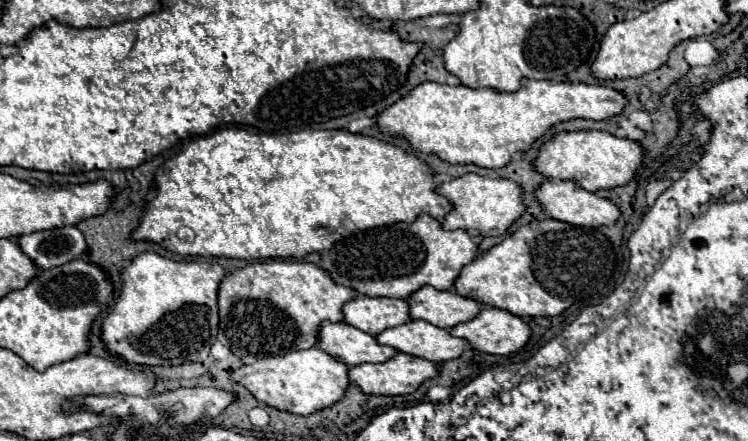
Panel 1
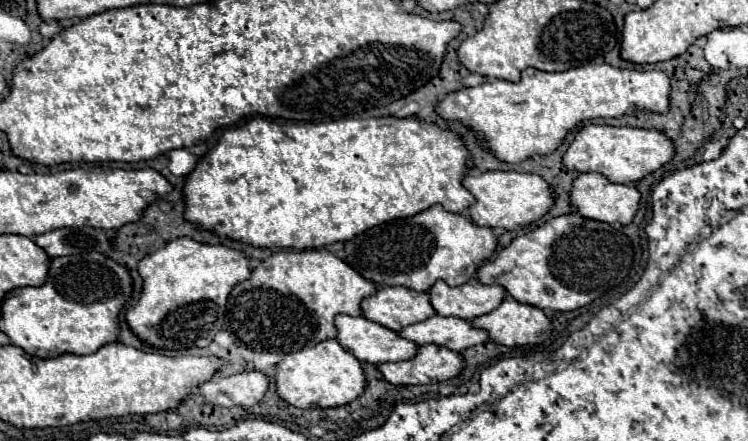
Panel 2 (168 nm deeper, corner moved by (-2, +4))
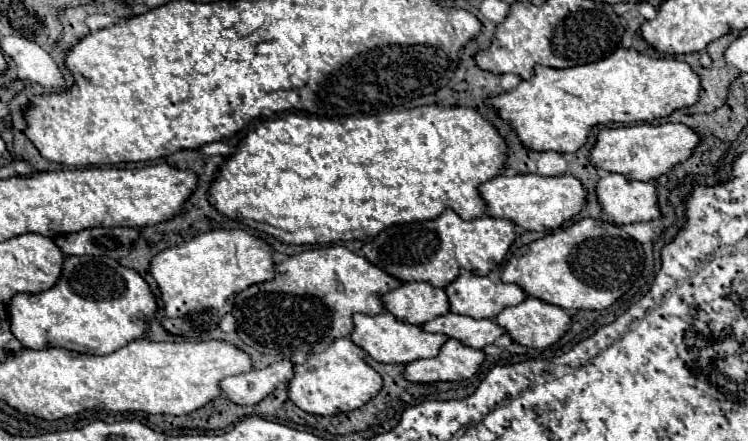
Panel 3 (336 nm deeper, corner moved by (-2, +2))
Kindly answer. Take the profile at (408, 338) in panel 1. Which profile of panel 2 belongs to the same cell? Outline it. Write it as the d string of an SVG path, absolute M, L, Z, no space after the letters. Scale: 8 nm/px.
M439 314L403 328L401 336L419 346L439 344L455 352L463 352L469 346L483 344L489 338L487 330L473 328L469 320L455 318L455 316L439 316Z

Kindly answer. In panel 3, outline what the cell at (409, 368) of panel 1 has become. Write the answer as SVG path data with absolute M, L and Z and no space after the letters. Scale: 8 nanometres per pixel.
M447 340L435 358L415 360L405 364L403 378L409 382L447 382L471 378L483 362L483 352L463 346L457 340Z

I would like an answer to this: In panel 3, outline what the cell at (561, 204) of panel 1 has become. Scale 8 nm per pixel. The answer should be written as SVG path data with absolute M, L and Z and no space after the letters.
M605 174L599 178L595 194L603 214L617 226L659 218L655 186L649 182L629 182L621 174Z

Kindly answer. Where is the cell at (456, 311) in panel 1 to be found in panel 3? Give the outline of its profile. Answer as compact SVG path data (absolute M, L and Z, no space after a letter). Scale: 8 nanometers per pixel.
M465 270L445 288L449 310L471 318L495 318L505 306L515 306L525 298L525 292L515 284L491 282L487 276L473 276Z

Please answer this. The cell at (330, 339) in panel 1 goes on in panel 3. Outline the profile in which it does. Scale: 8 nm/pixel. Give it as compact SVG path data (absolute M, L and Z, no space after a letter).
M389 312L377 316L353 314L353 332L349 338L355 346L363 348L373 360L391 364L407 364L419 358L433 358L439 352L439 346L443 346L443 342L449 340L443 334L427 334L421 330L421 326L397 322Z

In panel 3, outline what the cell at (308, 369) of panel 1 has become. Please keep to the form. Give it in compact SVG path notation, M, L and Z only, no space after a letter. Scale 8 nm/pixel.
M349 338L335 340L325 352L311 354L303 364L293 366L293 378L287 384L289 398L295 406L309 414L329 416L361 408L381 390L381 376L365 362L365 352L357 348Z

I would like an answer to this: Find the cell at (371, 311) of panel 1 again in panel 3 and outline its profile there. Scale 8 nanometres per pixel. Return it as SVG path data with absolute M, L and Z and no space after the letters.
M407 282L381 296L381 302L389 314L399 322L421 326L431 318L449 312L447 294L443 288L427 286L425 282Z

